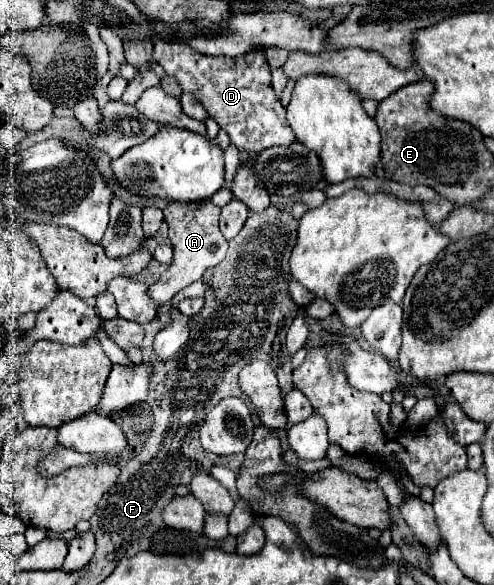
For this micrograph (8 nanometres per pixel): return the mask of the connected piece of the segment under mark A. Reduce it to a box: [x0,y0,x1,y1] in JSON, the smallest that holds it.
[151,199,227,305]

